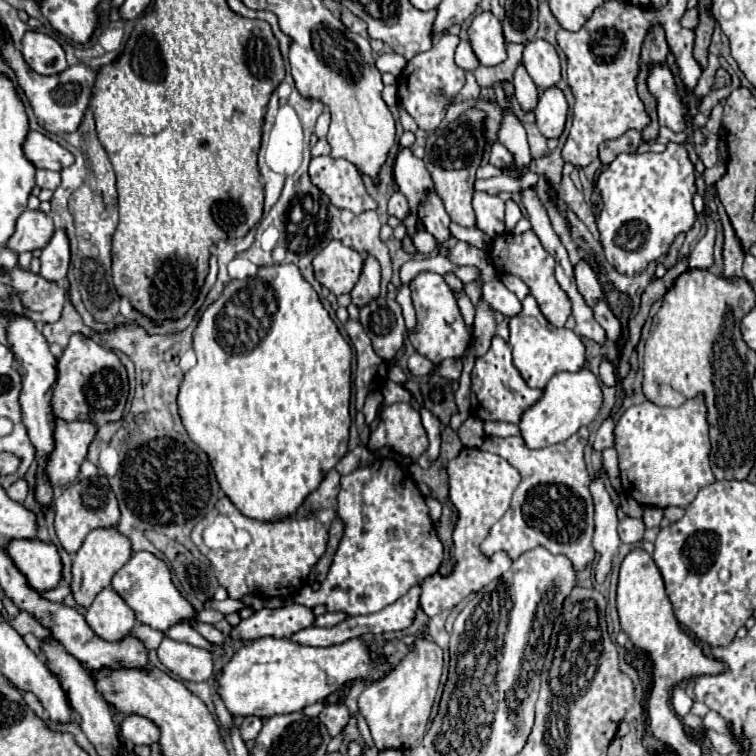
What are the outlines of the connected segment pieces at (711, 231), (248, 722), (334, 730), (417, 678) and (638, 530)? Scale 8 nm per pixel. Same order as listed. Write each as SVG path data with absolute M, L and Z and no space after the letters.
M709 215L707 219L707 232L702 240L694 246L688 256L690 268L710 268L714 264L714 243L716 238L716 223Z
M246 716L242 726L240 726L240 736L244 742L248 740L254 740L258 734L260 734L260 728L262 728L262 720L256 718L256 716Z
M328 704L320 712L320 722L328 728L330 736L336 736L348 724L348 708L346 704Z
M418 638L410 646L410 652L400 664L382 680L368 684L358 696L360 714L366 718L372 740L378 750L386 748L410 748L424 734L430 720L430 710L442 676L442 650L436 642Z
M622 518L620 524L618 524L618 534L620 534L620 540L624 544L634 544L634 542L640 542L642 540L642 534L644 534L644 522L638 520L638 518Z

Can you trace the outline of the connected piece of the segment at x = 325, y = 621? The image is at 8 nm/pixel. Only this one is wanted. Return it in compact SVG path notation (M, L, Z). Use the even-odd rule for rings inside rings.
M326 612L326 614L322 614L322 616L316 616L316 618L314 618L314 626L330 628L330 626L334 626L334 624L338 624L338 622L346 620L346 618L348 618L346 614L330 614L330 612Z

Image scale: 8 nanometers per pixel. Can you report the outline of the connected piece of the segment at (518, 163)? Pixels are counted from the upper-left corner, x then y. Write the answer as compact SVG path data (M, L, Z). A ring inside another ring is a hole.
M500 108L502 120L498 128L498 140L506 146L506 150L514 156L512 164L502 168L502 174L510 178L522 178L528 172L528 166L532 162L532 154L526 140L526 130L522 122L514 116L512 108Z

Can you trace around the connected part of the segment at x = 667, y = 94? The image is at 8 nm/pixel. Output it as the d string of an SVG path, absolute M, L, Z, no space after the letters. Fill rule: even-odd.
M650 64L648 68L648 90L656 98L658 122L672 132L686 132L686 106L676 90L674 74L666 64Z

